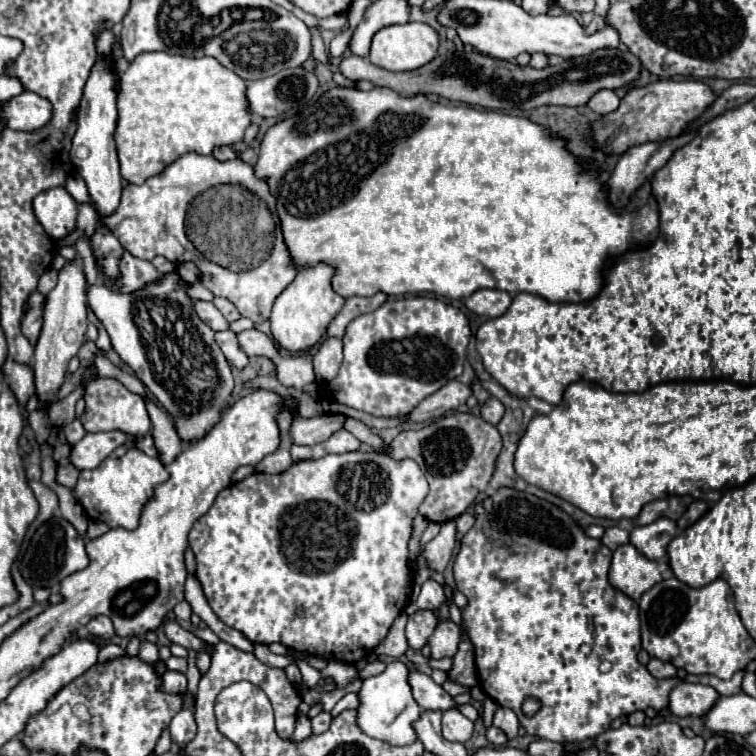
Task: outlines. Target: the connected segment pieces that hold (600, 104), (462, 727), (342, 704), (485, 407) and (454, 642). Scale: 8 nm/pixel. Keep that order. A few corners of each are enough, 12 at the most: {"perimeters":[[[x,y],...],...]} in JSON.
{"perimeters":[[[615,91],[595,93],[587,105],[597,115],[619,107]],[[457,709],[443,711],[443,737],[465,743],[473,721]],[[355,693],[345,695],[331,711],[331,717],[337,717],[345,709],[357,707]],[[495,397],[481,405],[481,417],[497,425],[505,407]],[[439,617],[429,637],[431,657],[453,657],[461,629]]]}

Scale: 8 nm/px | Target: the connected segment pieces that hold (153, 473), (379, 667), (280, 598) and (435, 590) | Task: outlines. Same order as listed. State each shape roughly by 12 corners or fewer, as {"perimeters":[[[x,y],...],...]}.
{"perimeters":[[[141,449],[81,471],[89,519],[137,529],[169,473]],[[371,661],[359,669],[357,677],[363,681],[367,677],[381,673],[385,663]],[[325,455],[189,533],[215,615],[349,665],[411,593],[427,479]],[[427,579],[405,613],[437,609],[445,601],[443,587]]]}

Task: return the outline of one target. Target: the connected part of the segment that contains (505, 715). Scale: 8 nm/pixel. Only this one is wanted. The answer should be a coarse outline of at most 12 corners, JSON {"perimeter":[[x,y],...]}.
{"perimeter":[[499,707],[493,725],[517,737],[519,721],[511,709]]}

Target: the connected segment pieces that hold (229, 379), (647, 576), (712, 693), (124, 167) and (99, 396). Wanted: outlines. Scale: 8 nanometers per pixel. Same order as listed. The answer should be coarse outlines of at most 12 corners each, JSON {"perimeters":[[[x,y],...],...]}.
{"perimeters":[[[179,275],[87,287],[119,357],[203,437],[233,375]],[[631,543],[613,551],[609,581],[639,601],[663,579],[651,561]],[[681,681],[669,693],[677,717],[701,717],[719,693]],[[137,55],[115,141],[139,185],[239,143],[245,79],[215,57]],[[117,379],[85,389],[85,431],[147,435],[145,401]]]}

